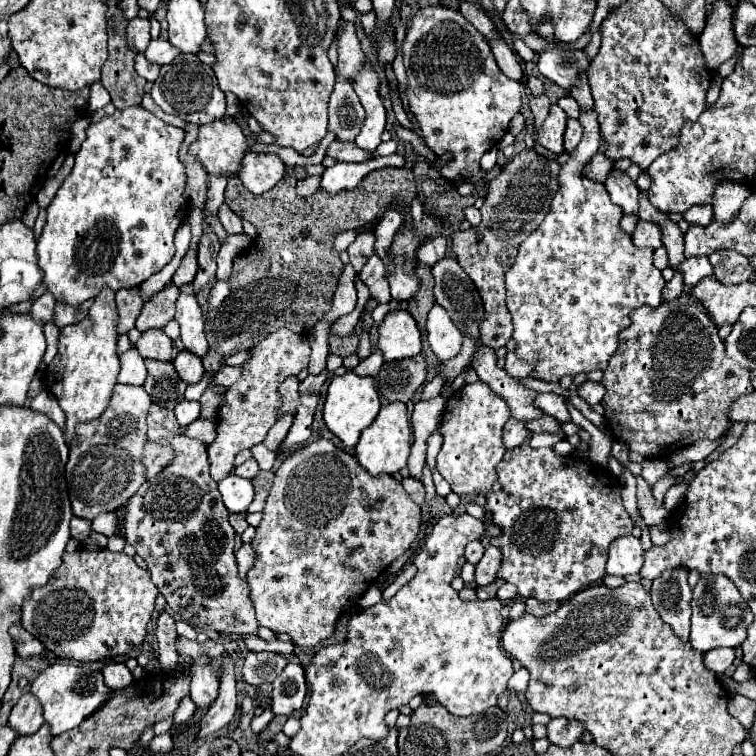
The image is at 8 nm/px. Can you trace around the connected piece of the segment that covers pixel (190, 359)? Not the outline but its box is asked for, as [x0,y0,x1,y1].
[174,351,204,385]

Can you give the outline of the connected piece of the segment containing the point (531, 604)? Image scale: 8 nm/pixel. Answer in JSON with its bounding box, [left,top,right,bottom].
[526,599,560,617]

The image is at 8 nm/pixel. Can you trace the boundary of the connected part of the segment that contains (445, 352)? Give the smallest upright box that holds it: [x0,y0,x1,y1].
[426,305,464,361]

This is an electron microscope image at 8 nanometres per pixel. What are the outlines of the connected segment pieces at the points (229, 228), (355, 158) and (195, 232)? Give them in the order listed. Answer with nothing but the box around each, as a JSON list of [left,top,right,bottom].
[[218,203,242,233],[328,141,374,163],[188,209,202,249]]

